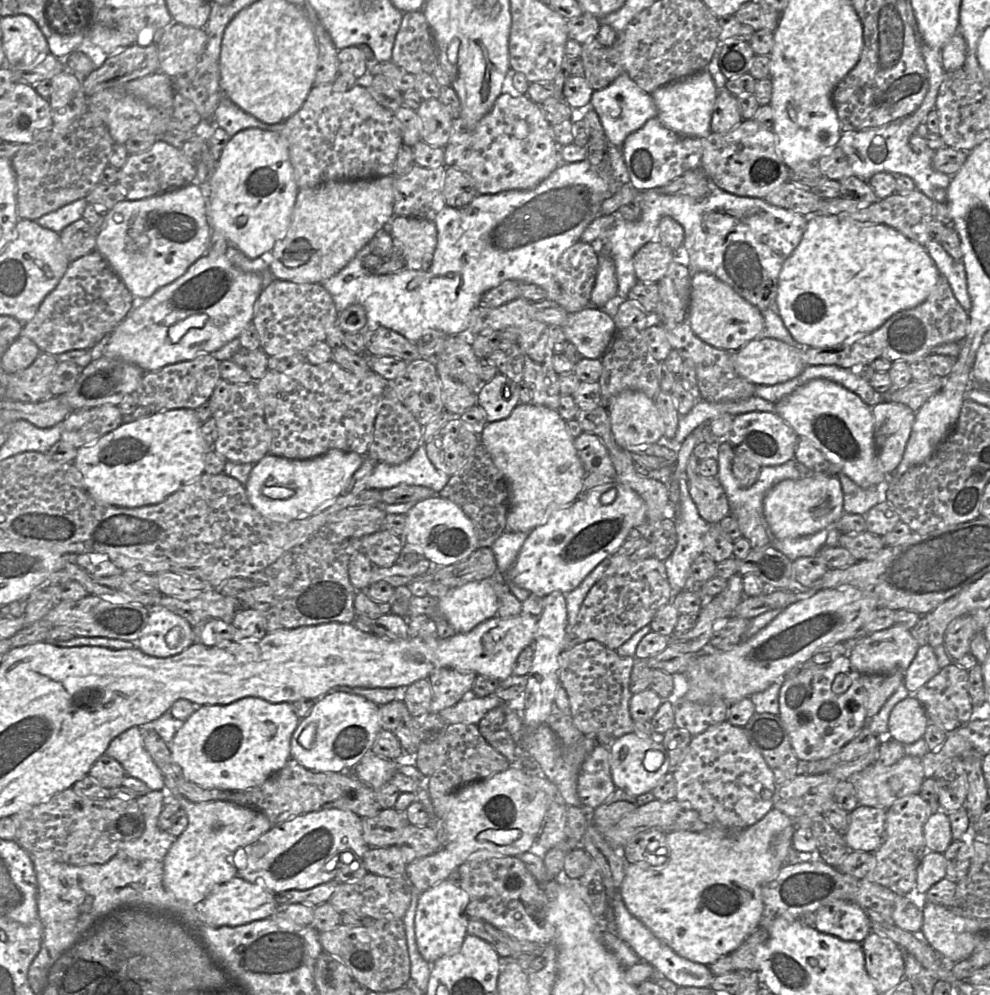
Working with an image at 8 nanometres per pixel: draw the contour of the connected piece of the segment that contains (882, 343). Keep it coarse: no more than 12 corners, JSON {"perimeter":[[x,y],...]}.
{"perimeter":[[940,274],[927,299],[806,365],[910,364],[963,341],[969,313]]}

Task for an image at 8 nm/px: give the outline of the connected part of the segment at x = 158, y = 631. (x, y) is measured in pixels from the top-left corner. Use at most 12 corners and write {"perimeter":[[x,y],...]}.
{"perimeter":[[150,608],[136,648],[167,658],[192,644],[189,622]]}

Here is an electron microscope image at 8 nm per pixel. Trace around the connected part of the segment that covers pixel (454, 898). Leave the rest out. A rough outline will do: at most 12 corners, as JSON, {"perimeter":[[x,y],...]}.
{"perimeter":[[443,880],[419,896],[415,936],[430,964],[467,935],[467,894]]}

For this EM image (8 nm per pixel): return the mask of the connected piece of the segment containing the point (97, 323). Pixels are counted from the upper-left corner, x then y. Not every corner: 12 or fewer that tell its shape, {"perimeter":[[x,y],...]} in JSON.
{"perimeter":[[94,250],[70,263],[20,336],[95,352],[137,303]]}

